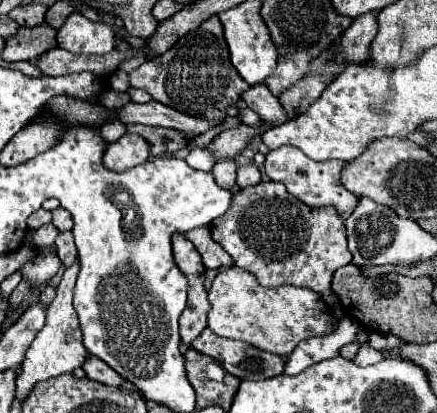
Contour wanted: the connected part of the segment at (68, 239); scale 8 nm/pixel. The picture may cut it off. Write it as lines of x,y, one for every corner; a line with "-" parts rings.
72,231
60,233
54,245
56,245
56,253
58,253
60,261
62,261
66,267
76,261
78,255
76,255
76,245
74,245
74,235
72,235

